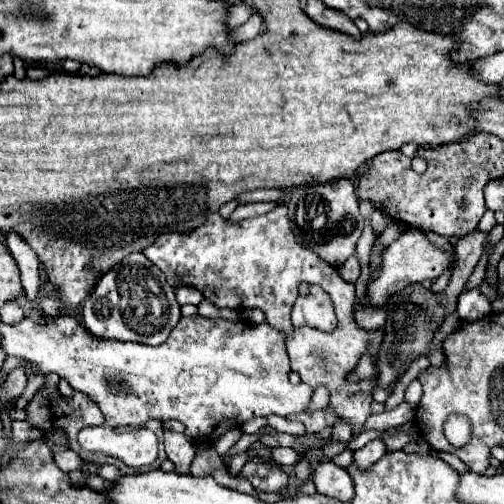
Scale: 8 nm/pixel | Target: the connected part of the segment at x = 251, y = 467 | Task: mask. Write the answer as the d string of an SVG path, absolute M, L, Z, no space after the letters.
M248 461L240 475L246 477L256 491L280 493L288 485L288 475L280 469L280 465L266 465L260 461Z

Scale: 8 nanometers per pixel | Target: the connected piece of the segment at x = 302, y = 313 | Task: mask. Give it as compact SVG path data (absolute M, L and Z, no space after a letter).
M310 285L308 295L300 295L292 307L292 323L296 327L310 325L322 331L332 331L336 327L334 305L328 293L320 285Z

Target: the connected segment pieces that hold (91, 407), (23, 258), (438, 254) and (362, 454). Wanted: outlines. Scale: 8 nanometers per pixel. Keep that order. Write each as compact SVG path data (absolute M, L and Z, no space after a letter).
M38 391L38 393L34 395L34 399L28 403L26 413L28 413L28 419L26 419L26 421L28 421L30 425L36 425L38 429L42 429L44 435L52 433L54 429L62 429L62 431L66 433L68 441L70 441L70 449L72 449L74 453L78 453L82 459L90 459L90 461L96 461L96 463L102 463L102 465L104 465L104 463L112 463L112 465L116 465L124 475L134 475L136 469L124 465L120 459L114 459L114 457L110 457L110 455L104 453L84 451L84 449L78 445L78 433L80 433L80 429L84 429L84 427L88 427L88 425L102 425L102 423L104 423L104 417L100 415L98 405L96 405L90 397L86 397L84 393L74 391L74 397L64 399L64 397L58 395L58 391L54 391L52 395L42 395L42 393Z
M8 233L6 235L6 245L12 253L12 257L16 259L20 273L22 273L22 285L26 291L26 299L34 301L38 297L38 271L40 271L40 261L36 257L36 253L16 235L16 233Z
M408 229L400 235L400 239L396 239L388 251L384 253L384 263L382 263L382 269L378 273L378 277L368 283L368 297L374 305L386 305L388 297L392 293L400 293L404 287L408 287L410 283L420 283L422 279L434 279L434 277L440 277L448 267L450 263L454 261L454 249L448 253L440 247L436 247L426 235L424 231L418 231L418 229Z
M370 441L368 445L364 445L362 449L358 449L358 451L354 453L354 463L356 463L356 467L360 467L362 471L368 471L384 453L386 453L384 441Z

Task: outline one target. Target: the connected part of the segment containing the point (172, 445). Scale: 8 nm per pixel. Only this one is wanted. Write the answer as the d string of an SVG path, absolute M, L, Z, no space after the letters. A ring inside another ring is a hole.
M164 433L164 447L168 459L174 463L174 473L188 475L190 473L190 463L196 455L196 447L182 435L182 433Z

